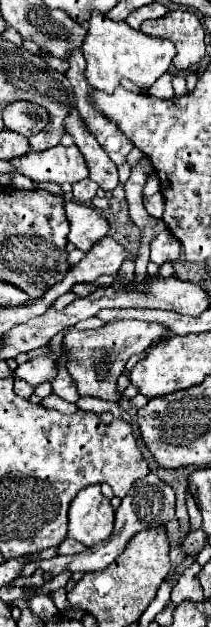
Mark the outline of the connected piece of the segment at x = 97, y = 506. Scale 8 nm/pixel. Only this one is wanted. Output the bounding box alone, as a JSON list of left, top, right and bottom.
[68,485,114,547]

